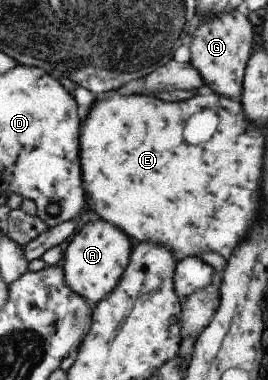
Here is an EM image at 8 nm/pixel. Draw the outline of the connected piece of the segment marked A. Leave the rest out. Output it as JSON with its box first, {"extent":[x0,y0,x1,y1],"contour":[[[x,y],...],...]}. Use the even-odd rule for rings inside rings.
{"extent":[63,214,134,310],"contour":[[[91,214],[86,224],[65,245],[63,270],[68,287],[76,295],[82,296],[94,310],[94,306],[116,287],[123,269],[127,266],[134,242],[125,236],[123,230],[115,228],[96,215]]]}

